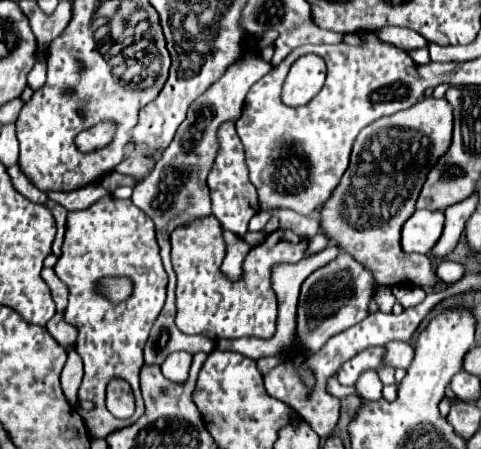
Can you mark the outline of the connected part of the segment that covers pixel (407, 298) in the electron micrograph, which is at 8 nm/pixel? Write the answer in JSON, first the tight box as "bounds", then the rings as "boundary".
{"bounds":[393,285,425,307],"boundary":[[[393,285],[393,295],[397,297],[397,303],[401,303],[403,307],[413,307],[417,303],[421,303],[425,299],[425,291],[421,287],[415,285]]]}

